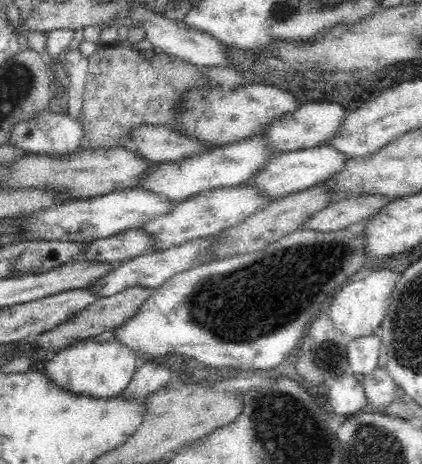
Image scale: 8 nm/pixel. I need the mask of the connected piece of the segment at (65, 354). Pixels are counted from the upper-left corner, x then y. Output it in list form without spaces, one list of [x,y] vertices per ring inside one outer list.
[[[89,338],[58,351],[52,360],[47,361],[42,373],[50,383],[64,391],[96,399],[111,399],[122,394],[134,374],[134,367],[140,362],[138,354],[118,341],[100,343]]]

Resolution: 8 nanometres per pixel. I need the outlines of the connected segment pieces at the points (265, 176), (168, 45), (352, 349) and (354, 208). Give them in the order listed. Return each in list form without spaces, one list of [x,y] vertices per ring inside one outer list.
[[[327,144],[309,149],[279,153],[266,163],[262,172],[254,180],[246,184],[258,187],[260,193],[270,195],[272,199],[280,199],[312,188],[316,183],[322,183],[332,178],[332,176],[336,176],[343,169],[348,159],[350,158],[345,154],[338,152],[338,150]]]
[[[140,3],[132,5],[129,14],[130,17],[144,23],[143,29],[147,34],[146,37],[155,46],[155,52],[161,51],[200,68],[226,68],[232,62],[232,58],[228,55],[228,47],[225,44],[222,44],[207,32],[189,27],[184,21],[178,22],[175,19],[164,17],[163,14],[155,14],[150,8],[140,5]]]
[[[379,334],[364,336],[360,339],[350,339],[346,350],[352,372],[360,377],[376,370],[380,347],[381,338]]]
[[[350,195],[312,216],[304,228],[316,232],[343,230],[378,216],[392,202],[394,199],[382,195]]]

